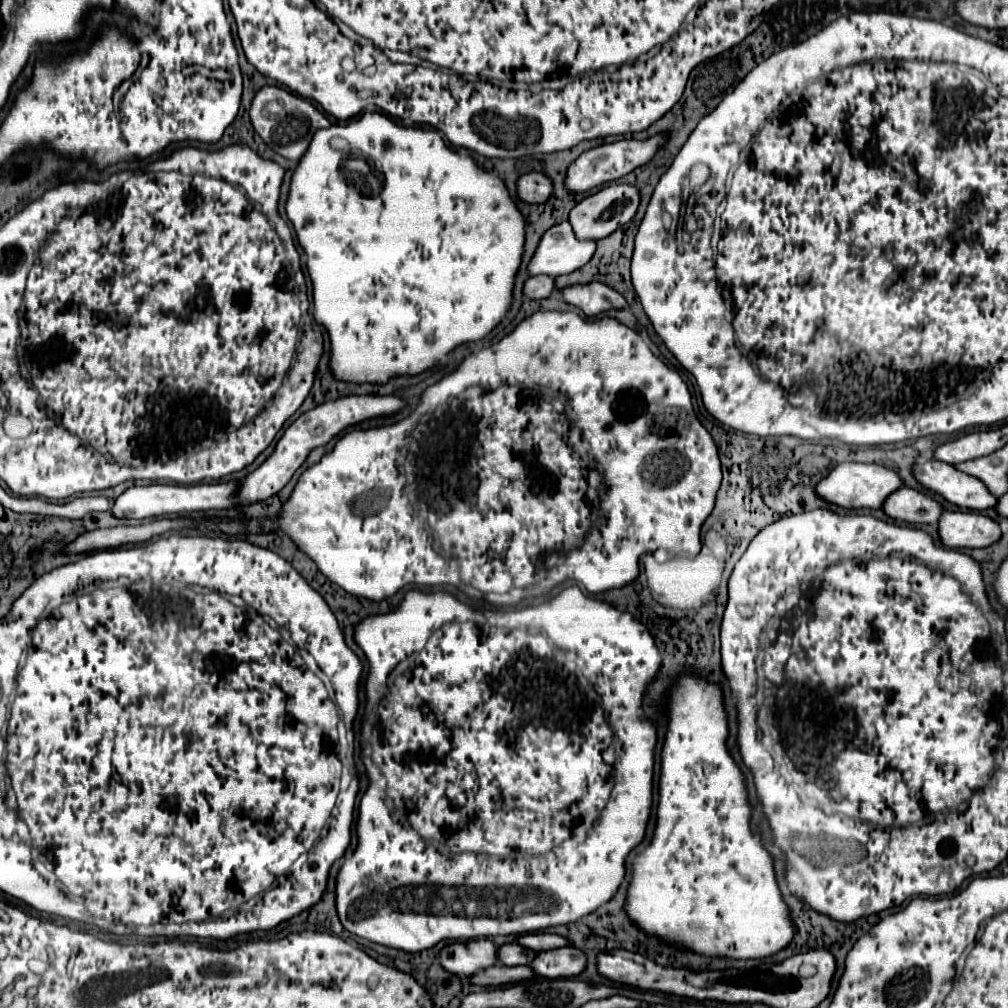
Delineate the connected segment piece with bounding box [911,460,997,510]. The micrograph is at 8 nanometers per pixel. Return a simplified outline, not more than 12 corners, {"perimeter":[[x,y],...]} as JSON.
{"perimeter":[[929,460],[911,472],[923,488],[959,508],[997,504],[983,482]]}

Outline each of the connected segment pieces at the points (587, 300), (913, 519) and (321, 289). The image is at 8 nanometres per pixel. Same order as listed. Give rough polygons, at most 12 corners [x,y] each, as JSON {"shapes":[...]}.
{"shapes":[[[601,282],[559,290],[587,316],[623,308],[625,298]],[[899,488],[883,512],[905,524],[935,524],[941,504]],[[379,112],[285,212],[339,380],[419,374],[511,304],[499,176]]]}

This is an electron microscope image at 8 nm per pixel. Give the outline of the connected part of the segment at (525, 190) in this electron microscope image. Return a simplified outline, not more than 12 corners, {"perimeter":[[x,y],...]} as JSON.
{"perimeter":[[537,172],[517,180],[517,196],[529,204],[545,202],[551,180]]}

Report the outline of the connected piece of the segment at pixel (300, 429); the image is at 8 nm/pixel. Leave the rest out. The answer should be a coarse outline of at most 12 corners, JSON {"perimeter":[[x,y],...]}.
{"perimeter":[[345,396],[301,414],[241,478],[239,506],[275,496],[315,446],[393,414],[395,396]]}

